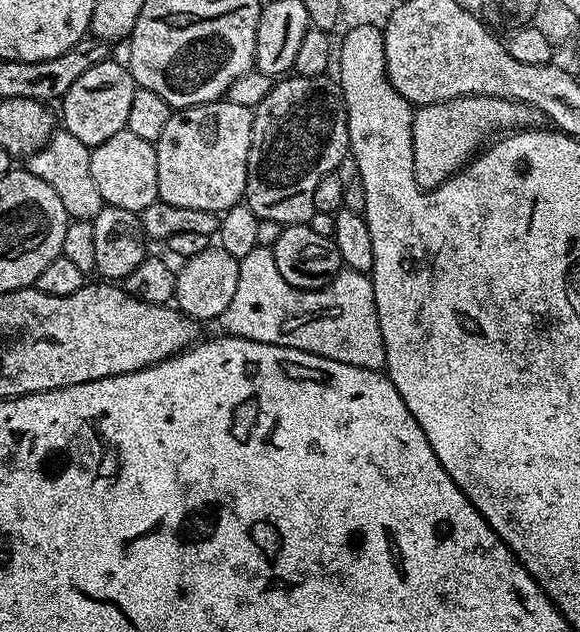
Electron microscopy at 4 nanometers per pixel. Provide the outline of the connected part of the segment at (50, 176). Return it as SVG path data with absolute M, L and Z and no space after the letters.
M58 128L55 129L53 136L35 154L29 155L24 162L25 169L30 170L32 176L40 176L40 180L44 180L44 184L48 184L48 188L52 188L56 196L60 196L60 204L64 204L67 215L79 222L93 222L104 205L100 196L100 188L96 188L96 179L92 177L90 151L91 147L80 144L80 140L72 136L72 132L68 132L65 128Z

